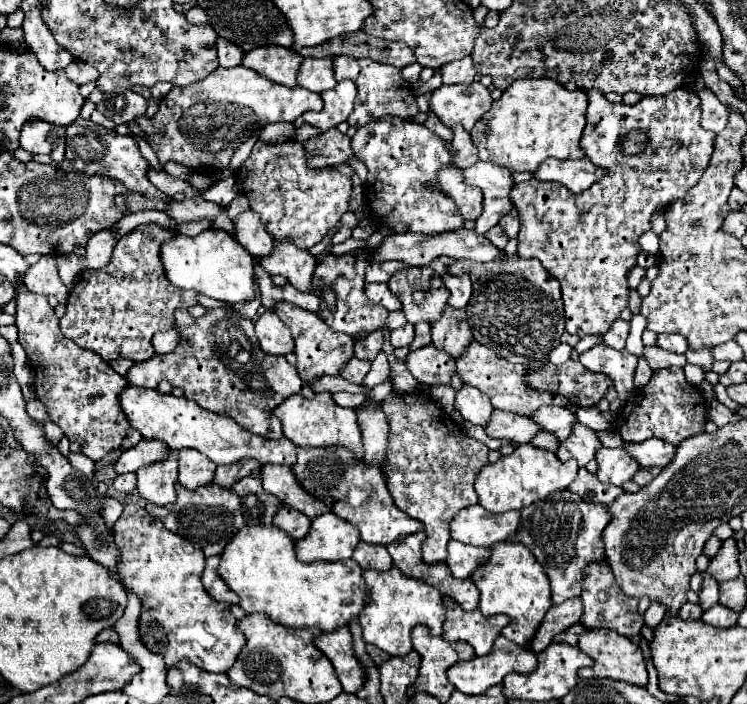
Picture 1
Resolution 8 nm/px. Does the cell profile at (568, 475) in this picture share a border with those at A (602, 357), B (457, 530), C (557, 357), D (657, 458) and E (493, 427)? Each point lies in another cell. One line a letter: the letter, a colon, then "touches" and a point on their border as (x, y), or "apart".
A: apart
B: touches (497, 513)
C: apart
D: apart
E: touches (523, 443)

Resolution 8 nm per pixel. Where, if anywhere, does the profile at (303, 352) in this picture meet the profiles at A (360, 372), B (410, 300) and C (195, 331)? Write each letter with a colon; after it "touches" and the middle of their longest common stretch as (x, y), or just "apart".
A: touches (345, 365)
B: apart
C: touches (298, 375)

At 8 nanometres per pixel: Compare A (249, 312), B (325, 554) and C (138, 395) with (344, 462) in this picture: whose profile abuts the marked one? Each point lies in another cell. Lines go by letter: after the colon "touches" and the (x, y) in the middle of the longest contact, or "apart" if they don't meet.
A: apart
B: touches (348, 522)
C: touches (296, 457)

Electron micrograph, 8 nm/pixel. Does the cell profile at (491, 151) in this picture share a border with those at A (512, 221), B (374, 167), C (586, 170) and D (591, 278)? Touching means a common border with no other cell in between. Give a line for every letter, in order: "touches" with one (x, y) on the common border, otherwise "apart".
A: apart
B: apart
C: touches (556, 158)
D: touches (584, 126)

